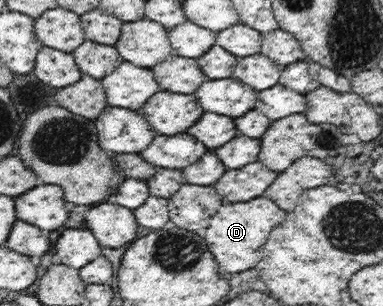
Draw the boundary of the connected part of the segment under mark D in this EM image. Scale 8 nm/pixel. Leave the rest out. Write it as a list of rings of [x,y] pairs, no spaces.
[[[255,198],[251,202],[236,202],[223,204],[219,208],[219,212],[210,218],[209,228],[205,234],[207,246],[209,250],[215,254],[217,262],[219,262],[219,270],[221,272],[229,272],[229,274],[237,274],[243,270],[253,268],[261,256],[261,246],[265,244],[269,232],[279,226],[285,220],[285,210],[281,210],[277,204],[273,204],[270,198]]]

